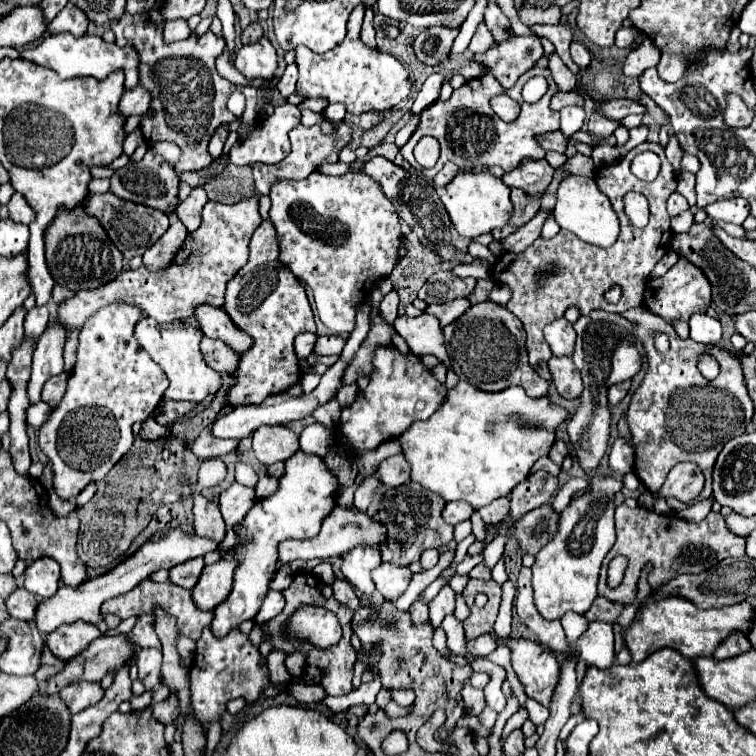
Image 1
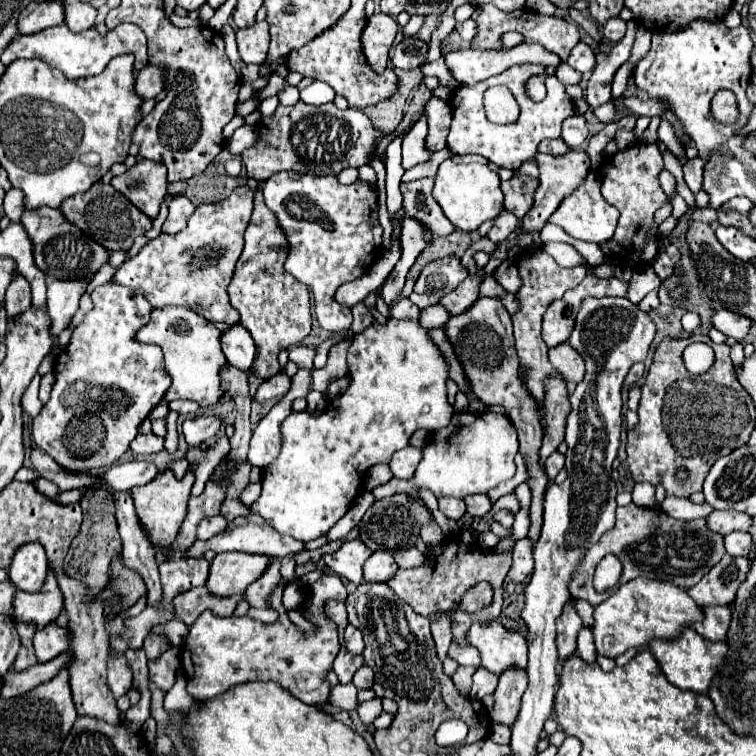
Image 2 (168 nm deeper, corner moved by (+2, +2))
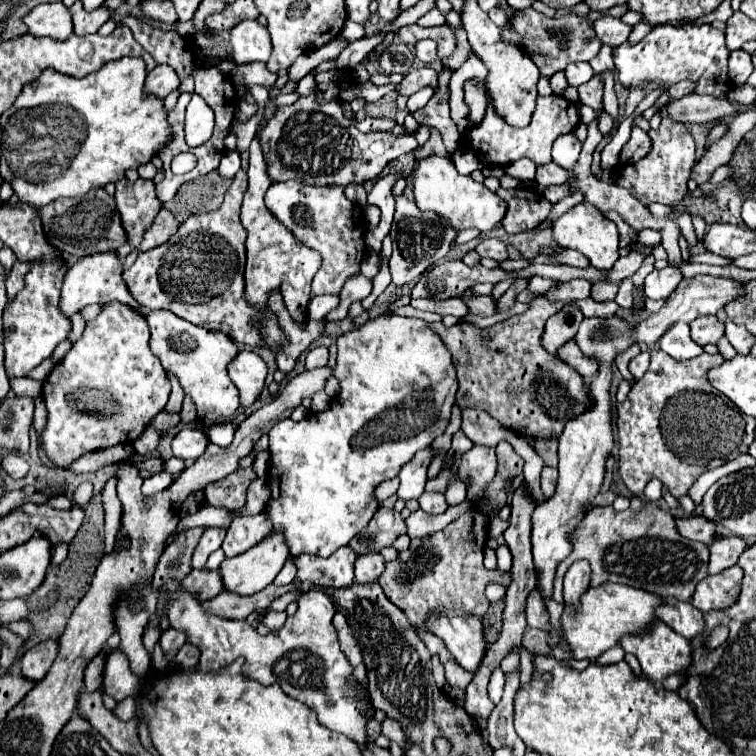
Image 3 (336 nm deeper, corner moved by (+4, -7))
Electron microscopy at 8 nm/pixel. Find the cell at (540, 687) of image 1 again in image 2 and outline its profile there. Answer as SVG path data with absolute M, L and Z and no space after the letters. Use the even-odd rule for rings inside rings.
M474 622L468 630L468 642L480 652L482 666L494 674L510 666L524 668L528 660L528 646L524 636L506 630L500 622Z

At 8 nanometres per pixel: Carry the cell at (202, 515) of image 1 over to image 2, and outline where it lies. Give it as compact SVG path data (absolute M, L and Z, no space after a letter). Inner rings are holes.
M224 516L204 518L204 520L198 524L198 538L200 538L200 540L208 540L208 538L220 534L226 526L228 526L228 522L226 522Z

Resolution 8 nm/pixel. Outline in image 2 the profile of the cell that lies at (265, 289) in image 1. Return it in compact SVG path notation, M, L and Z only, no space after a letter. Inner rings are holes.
M262 184L254 192L254 210L250 224L246 228L246 246L236 264L234 278L228 286L230 302L240 312L240 324L254 336L258 346L258 356L252 372L262 380L278 374L282 368L278 364L278 354L290 344L298 344L312 330L310 296L308 288L284 270L290 246L286 234L282 232L276 216L268 210L262 200Z

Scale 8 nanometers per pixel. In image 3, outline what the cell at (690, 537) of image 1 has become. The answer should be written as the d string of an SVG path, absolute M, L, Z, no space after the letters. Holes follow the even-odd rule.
M644 503L646 505L640 513L632 513L632 509L616 513L612 507L596 507L586 515L578 531L570 533L574 551L556 569L556 603L563 603L564 573L578 559L586 559L592 567L590 587L598 587L602 583L626 583L660 597L674 597L678 601L692 599L696 585L708 577L708 545L682 539L670 511L662 509L658 503Z

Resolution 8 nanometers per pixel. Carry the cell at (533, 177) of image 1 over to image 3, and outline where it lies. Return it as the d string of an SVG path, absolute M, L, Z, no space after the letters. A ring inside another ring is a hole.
M500 187L496 193L508 203L508 211L502 219L502 227L506 229L506 233L522 233L534 229L546 219L546 215L552 209L552 203L546 201L544 195L538 193L536 189Z

